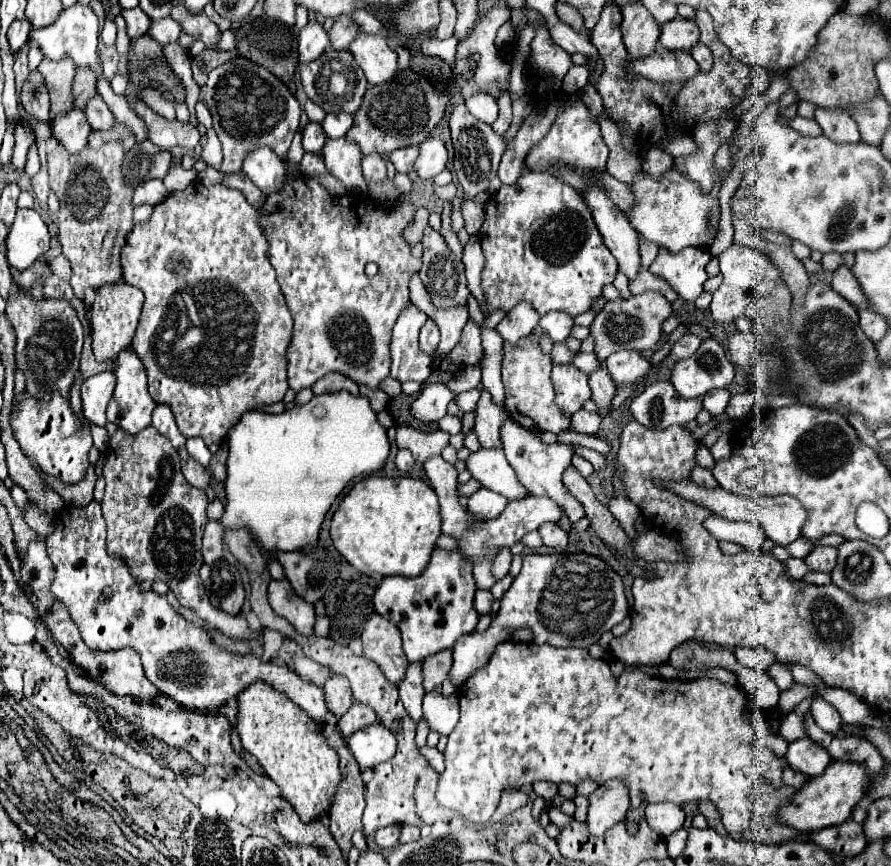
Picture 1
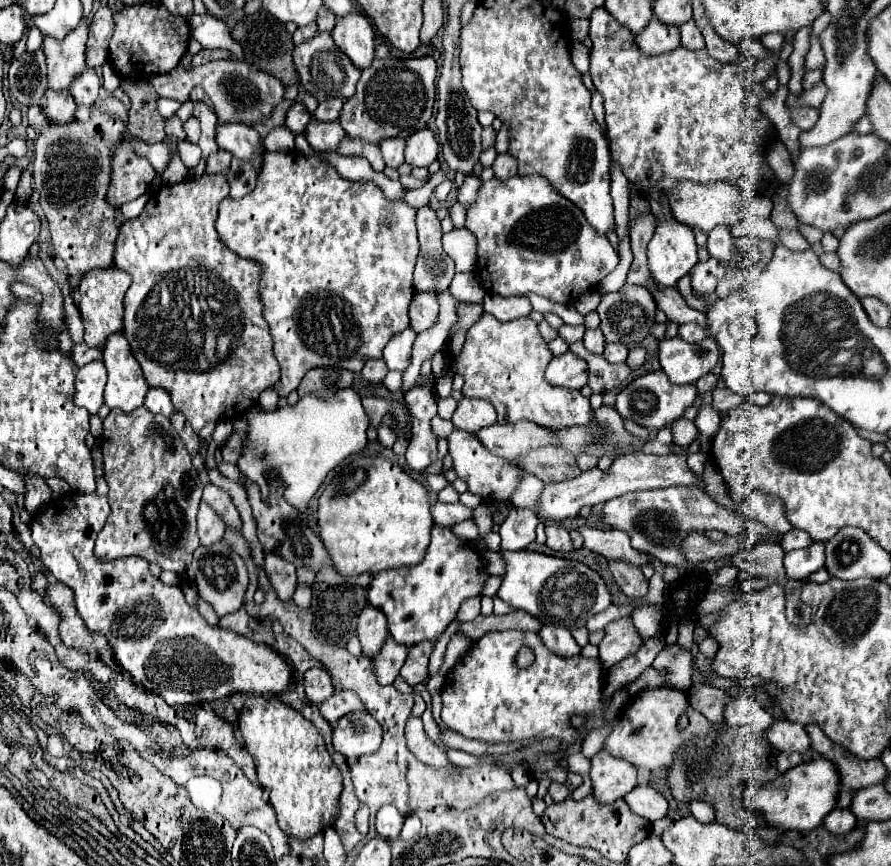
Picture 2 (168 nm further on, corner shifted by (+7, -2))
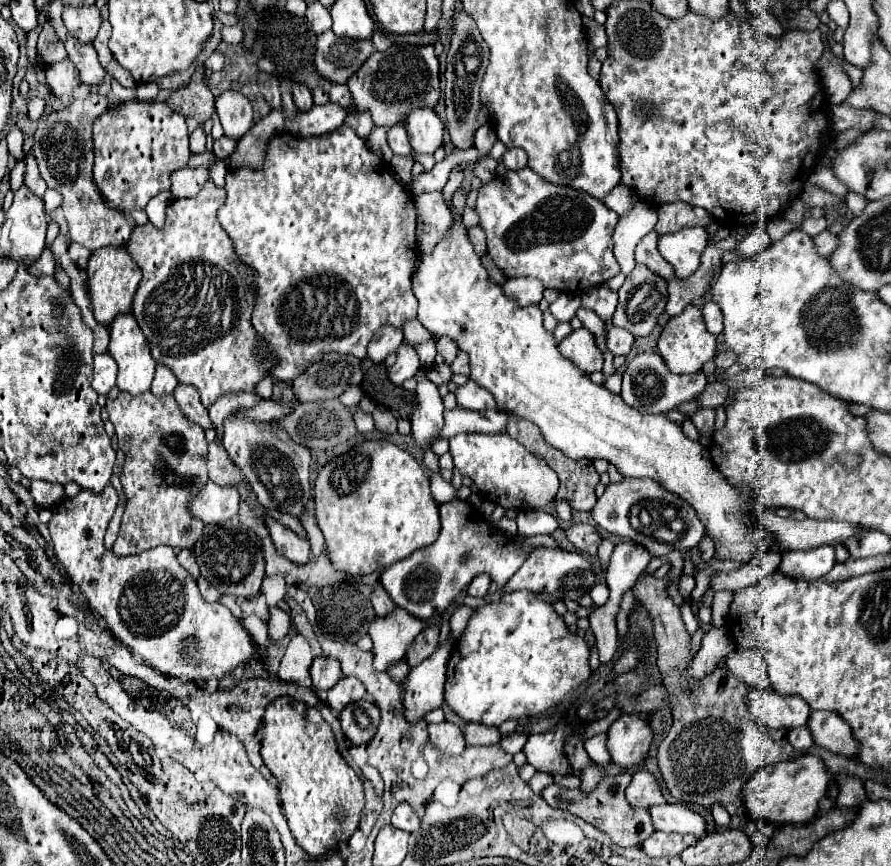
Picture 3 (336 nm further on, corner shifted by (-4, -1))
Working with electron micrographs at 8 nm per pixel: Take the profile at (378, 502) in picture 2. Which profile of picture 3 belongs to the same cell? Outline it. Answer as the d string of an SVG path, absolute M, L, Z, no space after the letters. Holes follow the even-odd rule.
M390 441L356 443L350 451L330 459L314 481L314 515L322 529L334 569L350 575L368 575L390 567L420 547L430 545L440 531L438 505L430 495L430 481L418 461Z

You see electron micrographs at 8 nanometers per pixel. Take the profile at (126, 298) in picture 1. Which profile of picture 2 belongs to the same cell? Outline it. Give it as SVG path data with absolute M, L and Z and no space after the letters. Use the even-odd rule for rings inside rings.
M107 268L107 272L91 272L91 276L81 280L75 304L85 324L85 342L89 348L103 348L111 334L123 330L123 298L129 284L131 276L127 272L119 272L117 268Z

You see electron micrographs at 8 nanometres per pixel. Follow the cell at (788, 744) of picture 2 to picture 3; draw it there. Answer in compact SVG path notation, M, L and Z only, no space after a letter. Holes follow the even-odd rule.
M748 687L746 703L750 713L774 729L792 729L806 725L810 705L798 695L780 695L768 687Z

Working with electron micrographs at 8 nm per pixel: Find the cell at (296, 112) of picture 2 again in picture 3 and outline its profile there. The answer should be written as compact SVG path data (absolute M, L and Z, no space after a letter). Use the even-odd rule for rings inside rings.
M294 83L292 87L292 97L294 97L294 103L300 111L306 111L312 107L312 93L306 85L300 85L300 83Z

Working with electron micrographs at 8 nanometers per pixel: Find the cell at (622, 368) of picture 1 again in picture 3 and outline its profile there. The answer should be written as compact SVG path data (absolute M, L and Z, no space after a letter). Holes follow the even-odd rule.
M610 327L608 331L608 349L612 355L628 355L634 345L634 335L620 327Z

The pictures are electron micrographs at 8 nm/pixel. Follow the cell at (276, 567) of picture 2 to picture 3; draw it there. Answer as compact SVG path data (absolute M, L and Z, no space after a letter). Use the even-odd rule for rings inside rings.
M270 515L266 517L266 527L280 555L288 557L292 563L306 563L306 559L310 557L310 543L306 537L300 537Z

